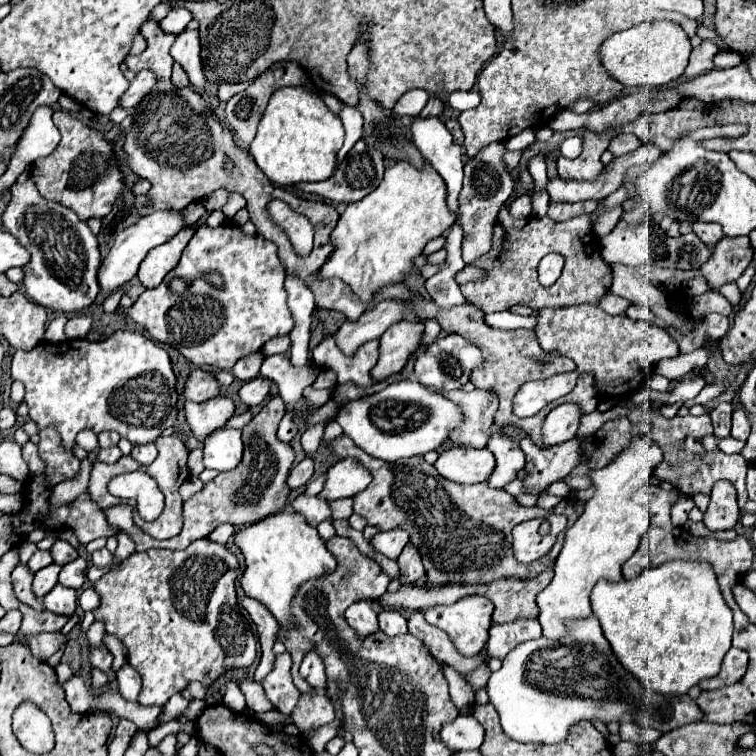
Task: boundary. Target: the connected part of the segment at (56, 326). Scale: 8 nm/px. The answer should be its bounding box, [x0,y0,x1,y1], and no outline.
[45,313,69,343]

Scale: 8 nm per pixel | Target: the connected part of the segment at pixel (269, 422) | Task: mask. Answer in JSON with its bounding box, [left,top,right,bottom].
[103,395,295,551]

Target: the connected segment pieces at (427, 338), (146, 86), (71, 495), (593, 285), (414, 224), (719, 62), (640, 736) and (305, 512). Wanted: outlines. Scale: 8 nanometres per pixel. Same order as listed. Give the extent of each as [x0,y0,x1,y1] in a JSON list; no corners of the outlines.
[[421,319,441,345],[119,71,157,109],[50,458,92,506],[461,209,611,313],[315,161,453,303],[713,51,741,69],[619,723,663,743],[293,495,331,527]]

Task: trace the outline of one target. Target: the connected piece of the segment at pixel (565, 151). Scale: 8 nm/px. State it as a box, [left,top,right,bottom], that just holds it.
[561,137,583,159]

